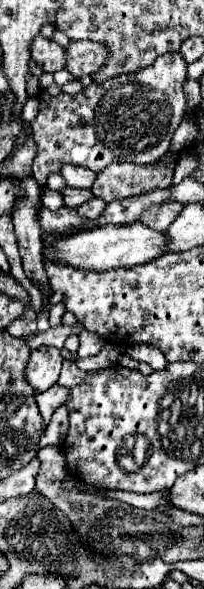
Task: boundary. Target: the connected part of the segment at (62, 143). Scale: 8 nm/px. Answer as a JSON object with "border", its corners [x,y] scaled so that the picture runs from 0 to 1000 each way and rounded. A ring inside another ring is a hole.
{"border":[[[863,87],[784,93],[735,114],[676,124],[608,124],[510,141],[441,141],[363,165],[324,158],[245,165],[225,154],[196,154],[196,188],[167,209],[147,209],[186,250],[157,297],[196,317],[216,317],[235,297],[284,294],[314,277],[490,294],[539,277],[637,273],[725,280],[804,267],[843,226],[912,195],[912,117],[922,107],[892,90]]]}

